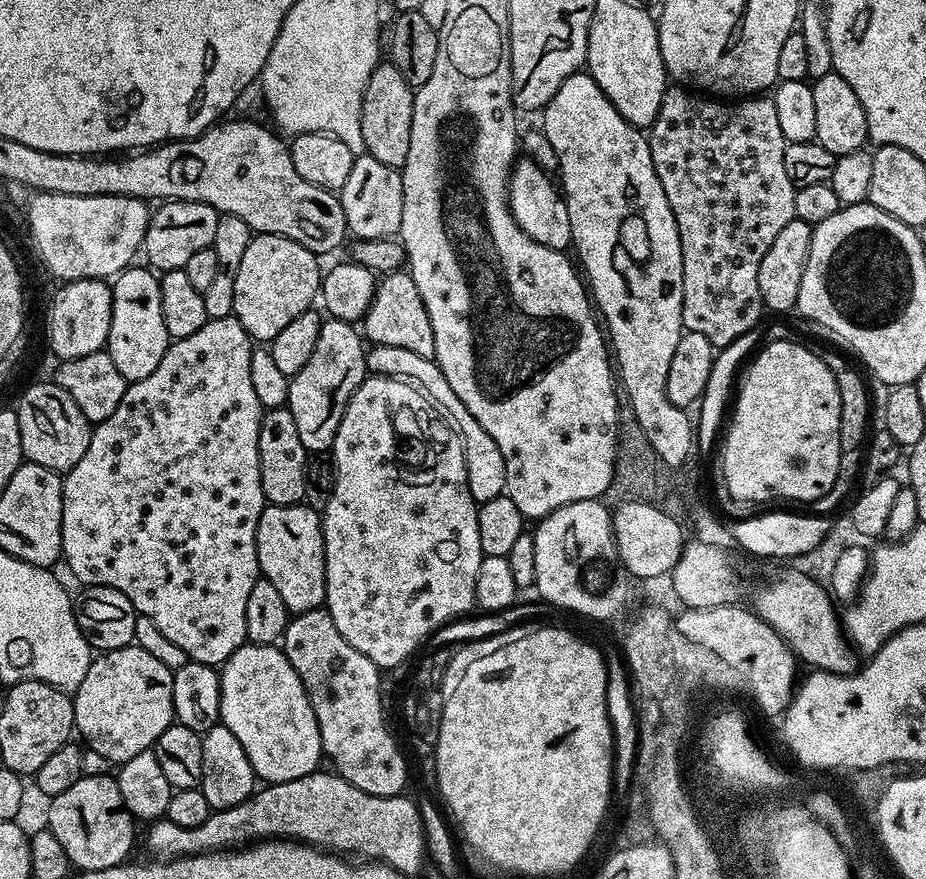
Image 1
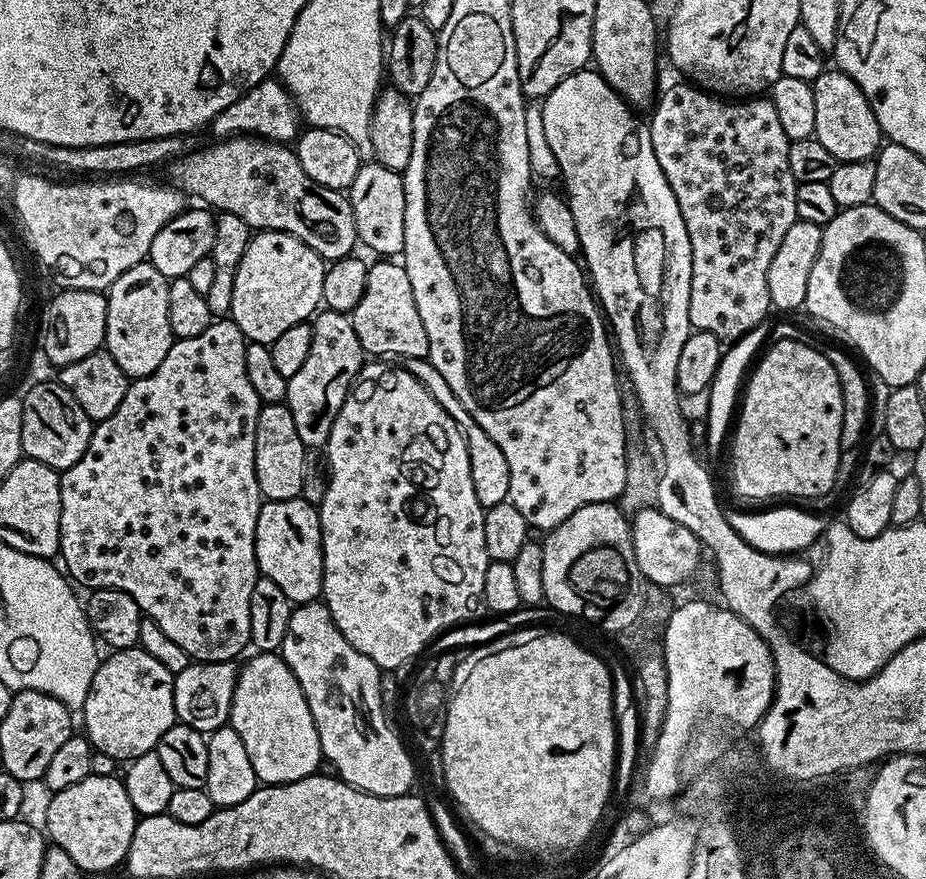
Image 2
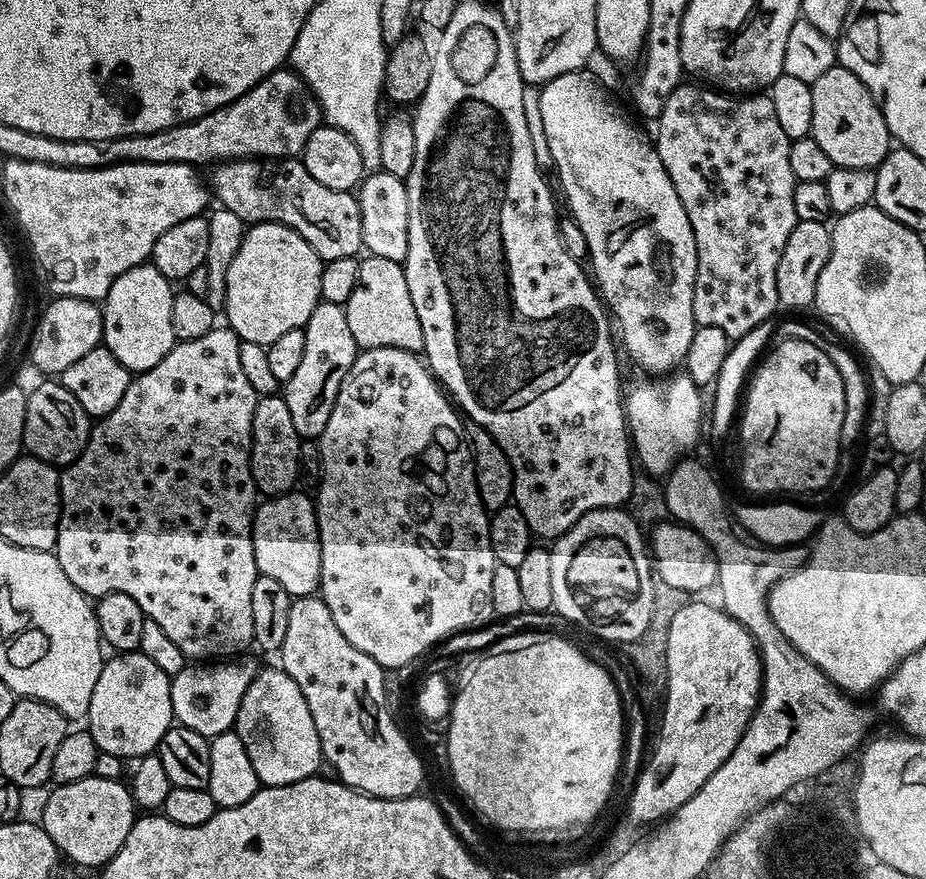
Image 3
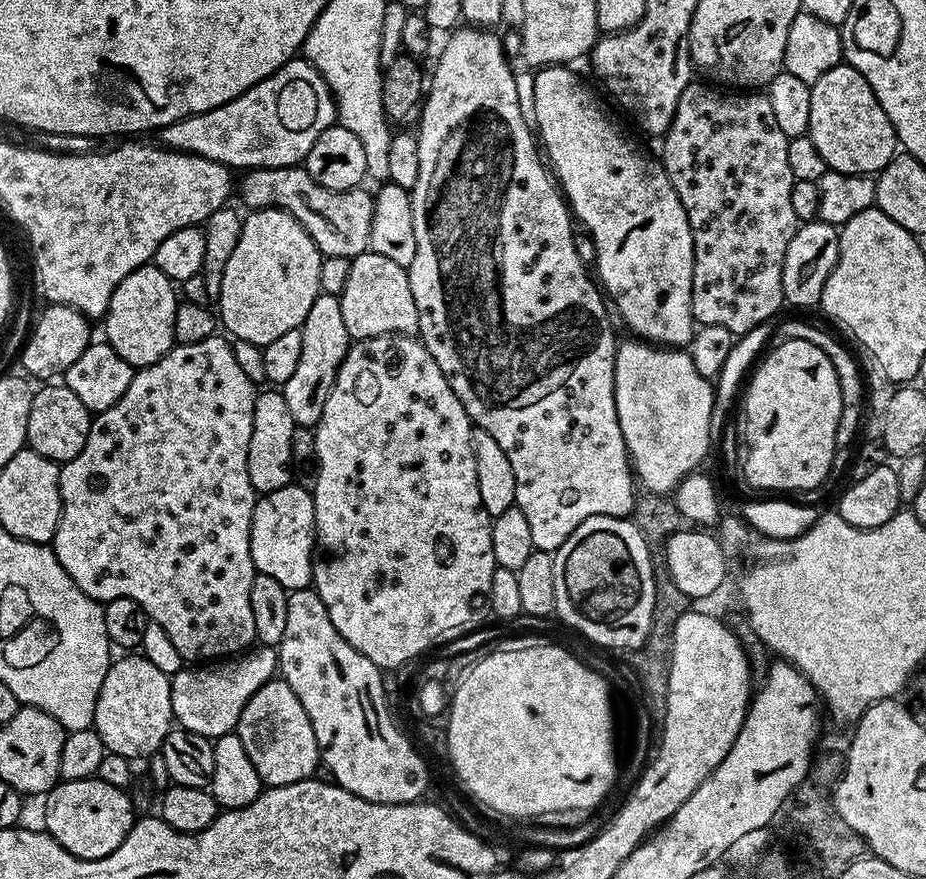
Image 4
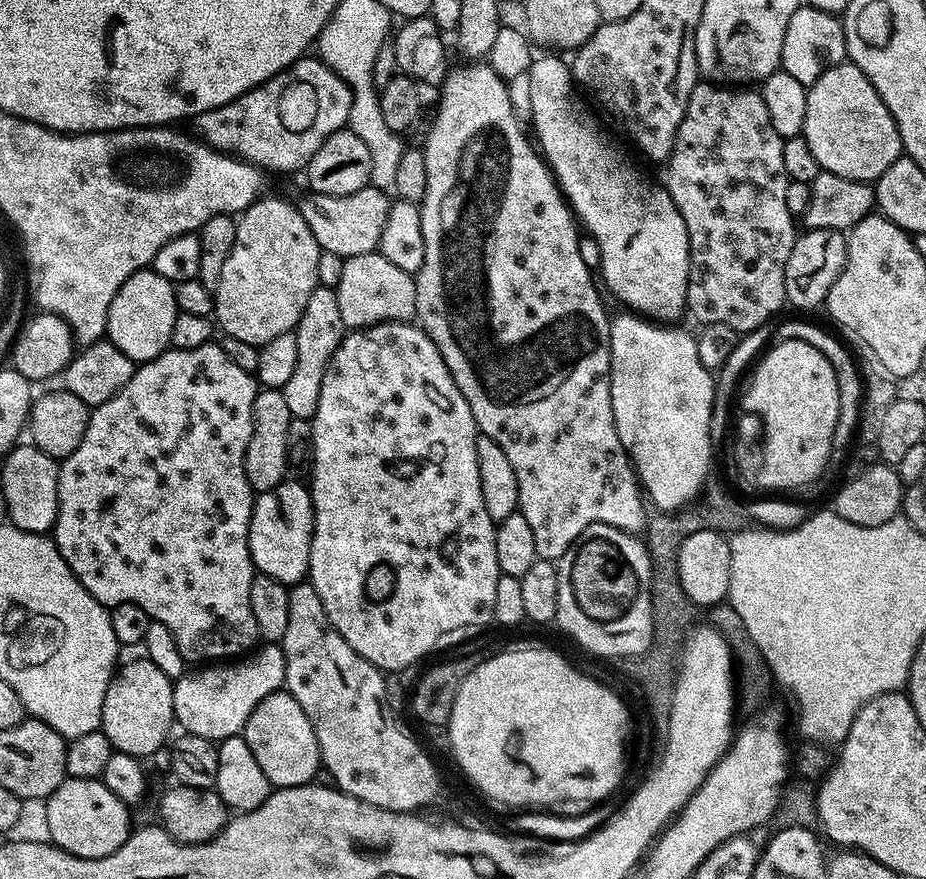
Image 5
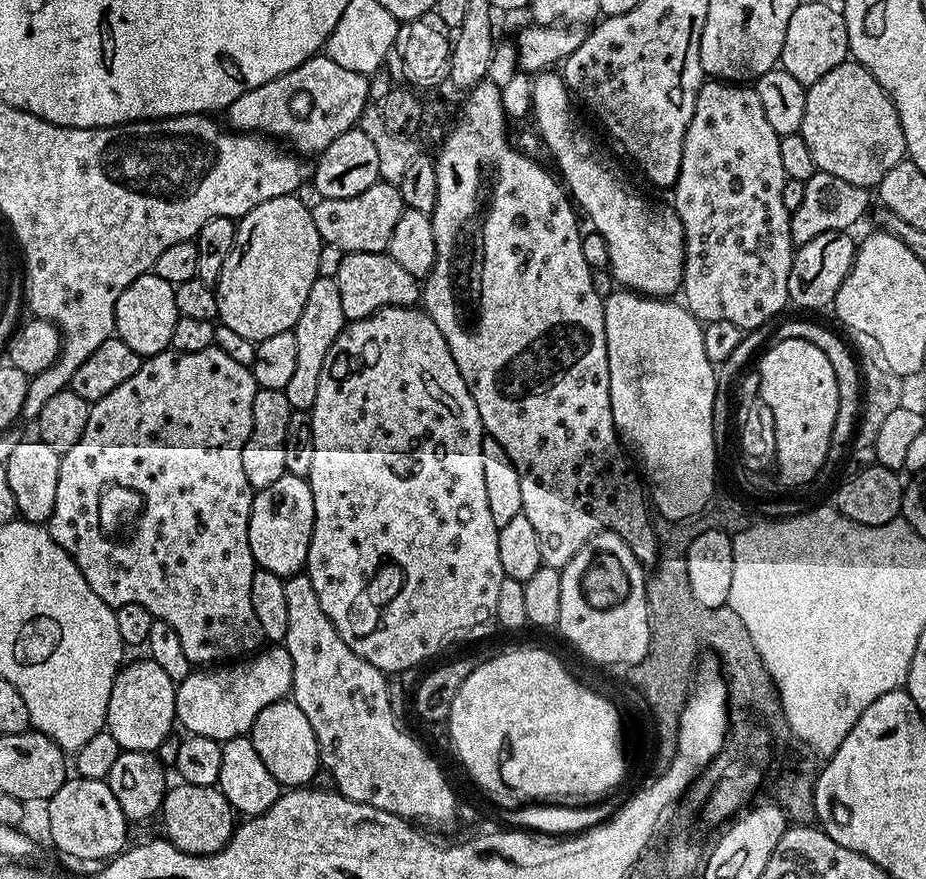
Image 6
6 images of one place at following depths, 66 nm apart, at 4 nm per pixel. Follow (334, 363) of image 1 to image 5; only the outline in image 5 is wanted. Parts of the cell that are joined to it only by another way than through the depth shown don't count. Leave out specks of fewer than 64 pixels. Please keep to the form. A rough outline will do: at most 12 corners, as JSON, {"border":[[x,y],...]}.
{"border":[[318,286],[294,331],[282,391],[292,417],[318,410],[326,366],[346,335],[333,289]]}

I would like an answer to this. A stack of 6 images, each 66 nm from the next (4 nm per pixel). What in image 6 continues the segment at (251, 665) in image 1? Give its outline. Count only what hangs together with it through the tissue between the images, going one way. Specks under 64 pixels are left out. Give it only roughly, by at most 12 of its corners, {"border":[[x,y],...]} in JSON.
{"border":[[291,698],[254,718],[250,742],[285,789],[322,767],[314,730]]}

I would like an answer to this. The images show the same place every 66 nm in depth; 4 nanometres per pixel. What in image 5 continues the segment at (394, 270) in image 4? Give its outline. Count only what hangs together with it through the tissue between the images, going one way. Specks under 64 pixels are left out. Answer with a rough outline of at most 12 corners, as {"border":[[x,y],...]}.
{"border":[[380,251],[347,257],[345,329],[416,315],[416,277]]}

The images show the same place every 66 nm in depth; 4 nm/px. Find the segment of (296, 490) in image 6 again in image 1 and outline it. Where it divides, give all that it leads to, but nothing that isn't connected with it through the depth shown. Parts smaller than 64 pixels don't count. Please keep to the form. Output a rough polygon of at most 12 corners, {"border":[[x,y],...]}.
{"border":[[307,504],[265,507],[263,579],[289,613],[321,607],[324,530]]}

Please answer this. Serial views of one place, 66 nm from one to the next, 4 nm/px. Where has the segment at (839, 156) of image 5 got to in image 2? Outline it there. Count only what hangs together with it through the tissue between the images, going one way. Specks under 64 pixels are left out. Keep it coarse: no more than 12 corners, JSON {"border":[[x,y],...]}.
{"border":[[854,78],[811,81],[814,139],[838,162],[873,159],[882,133]]}

